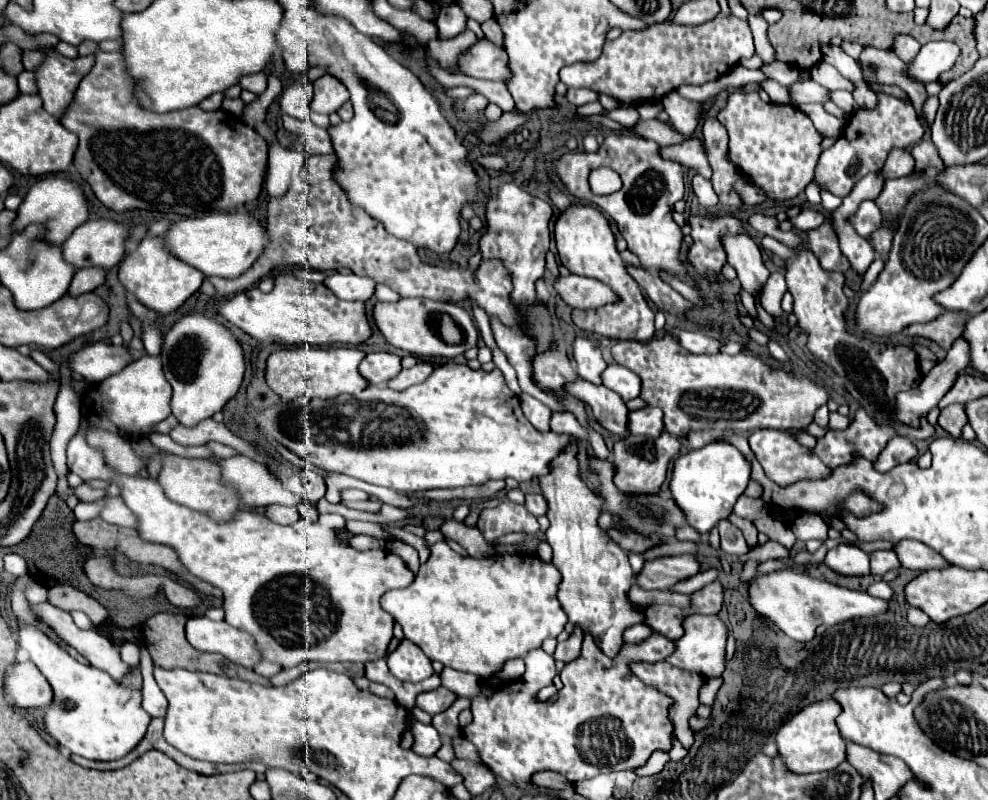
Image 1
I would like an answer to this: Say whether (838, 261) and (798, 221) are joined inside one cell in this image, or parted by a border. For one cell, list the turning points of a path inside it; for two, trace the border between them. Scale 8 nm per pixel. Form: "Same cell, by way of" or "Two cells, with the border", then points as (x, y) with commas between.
Two cells, with the border (804, 234), (806, 232), (809, 232), (810, 230), (817, 230), (818, 228), (820, 228), (820, 226), (823, 226), (825, 223), (830, 222)

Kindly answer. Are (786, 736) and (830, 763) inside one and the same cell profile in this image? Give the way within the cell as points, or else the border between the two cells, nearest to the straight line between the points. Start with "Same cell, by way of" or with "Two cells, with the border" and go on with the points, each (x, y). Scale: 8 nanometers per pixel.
Same cell, by way of (810, 747)

